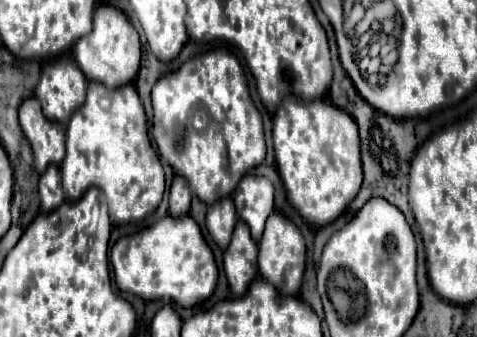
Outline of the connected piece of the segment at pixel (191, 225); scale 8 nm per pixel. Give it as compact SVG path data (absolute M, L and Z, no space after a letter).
M165 216L137 236L117 240L111 248L111 266L115 284L121 292L131 292L143 300L167 298L167 302L175 302L183 308L193 308L205 302L217 286L217 264L213 252L191 216Z

